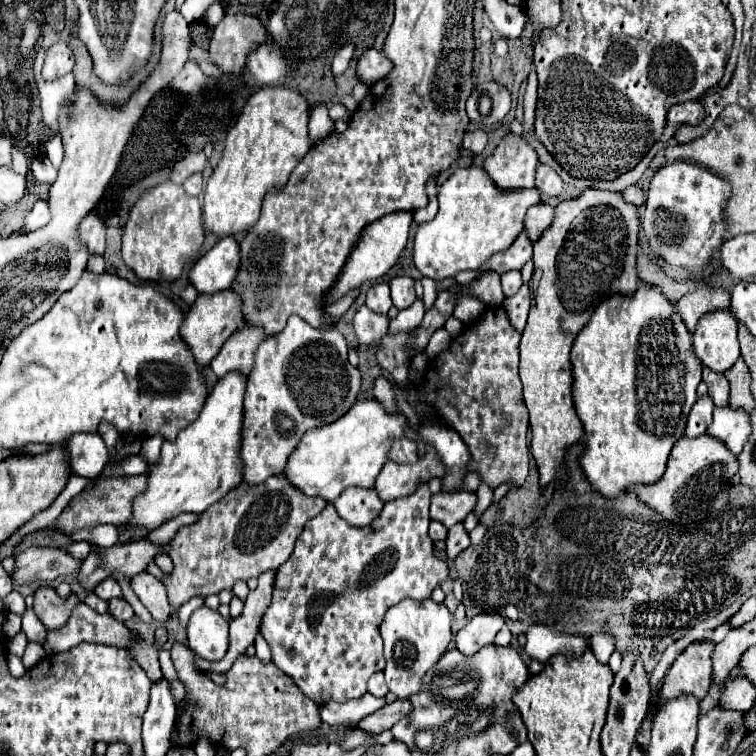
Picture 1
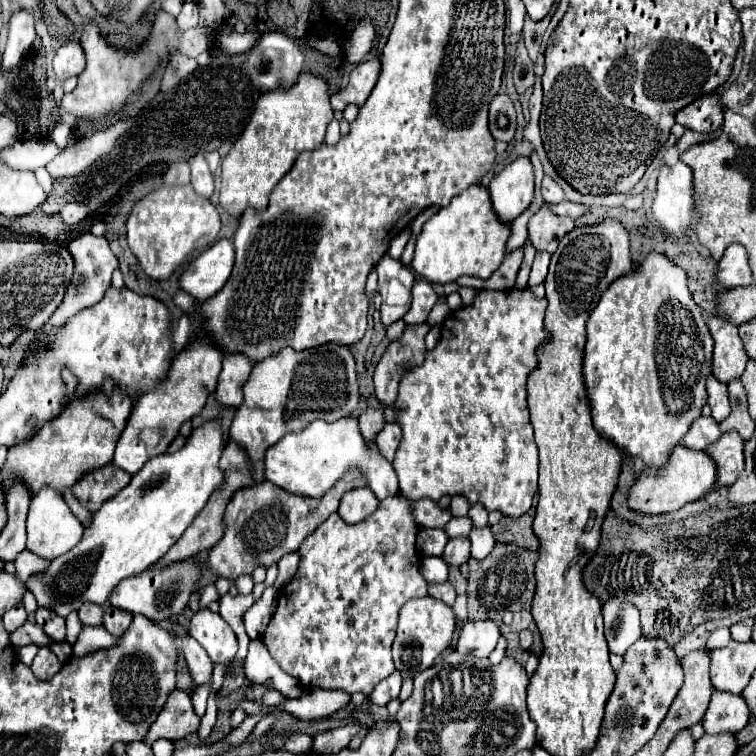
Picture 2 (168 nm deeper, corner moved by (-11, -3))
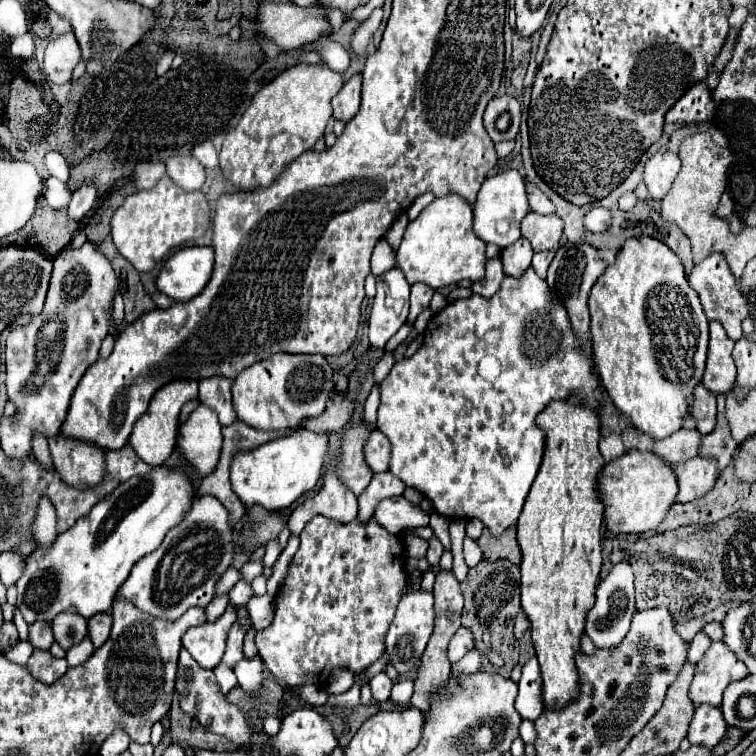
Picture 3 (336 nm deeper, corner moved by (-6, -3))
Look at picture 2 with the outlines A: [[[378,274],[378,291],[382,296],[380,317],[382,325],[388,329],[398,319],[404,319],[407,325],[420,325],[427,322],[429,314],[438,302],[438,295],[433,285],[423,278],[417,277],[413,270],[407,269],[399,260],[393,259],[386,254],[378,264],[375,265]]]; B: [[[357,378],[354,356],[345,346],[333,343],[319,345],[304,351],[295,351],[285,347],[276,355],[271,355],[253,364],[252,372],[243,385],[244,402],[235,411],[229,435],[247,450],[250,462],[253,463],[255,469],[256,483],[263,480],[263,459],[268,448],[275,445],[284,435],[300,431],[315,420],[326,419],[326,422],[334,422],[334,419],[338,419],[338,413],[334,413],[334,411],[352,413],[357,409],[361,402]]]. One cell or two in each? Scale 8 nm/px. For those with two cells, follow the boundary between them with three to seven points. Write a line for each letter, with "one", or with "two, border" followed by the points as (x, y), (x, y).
A: two, border (418, 277), (413, 282), (411, 300), (403, 318)
B: one

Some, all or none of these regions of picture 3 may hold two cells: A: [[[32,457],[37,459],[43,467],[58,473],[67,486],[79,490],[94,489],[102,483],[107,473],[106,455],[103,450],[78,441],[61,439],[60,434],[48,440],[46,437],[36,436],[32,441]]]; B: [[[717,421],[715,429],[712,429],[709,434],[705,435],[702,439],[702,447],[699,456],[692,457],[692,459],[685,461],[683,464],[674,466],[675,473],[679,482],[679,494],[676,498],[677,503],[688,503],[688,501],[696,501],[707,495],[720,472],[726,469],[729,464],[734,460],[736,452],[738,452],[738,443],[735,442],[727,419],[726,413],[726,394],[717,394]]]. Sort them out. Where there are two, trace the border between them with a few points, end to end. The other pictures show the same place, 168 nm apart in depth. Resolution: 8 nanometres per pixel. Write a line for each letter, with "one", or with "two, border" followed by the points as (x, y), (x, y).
A: two, border (48, 440), (48, 449), (55, 470)
B: two, border (699, 456), (710, 457), (717, 464), (720, 471)

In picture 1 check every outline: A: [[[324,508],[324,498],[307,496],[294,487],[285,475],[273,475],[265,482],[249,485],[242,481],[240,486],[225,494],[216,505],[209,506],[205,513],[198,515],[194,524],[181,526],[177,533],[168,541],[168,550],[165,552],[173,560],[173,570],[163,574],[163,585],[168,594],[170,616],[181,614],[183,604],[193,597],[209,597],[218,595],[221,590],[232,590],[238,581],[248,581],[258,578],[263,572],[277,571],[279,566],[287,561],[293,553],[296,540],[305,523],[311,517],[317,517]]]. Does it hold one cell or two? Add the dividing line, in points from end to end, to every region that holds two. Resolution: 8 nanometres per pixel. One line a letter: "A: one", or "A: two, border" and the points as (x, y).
A: one

